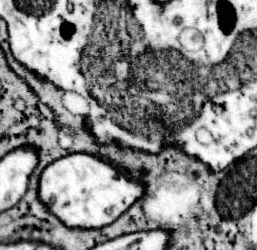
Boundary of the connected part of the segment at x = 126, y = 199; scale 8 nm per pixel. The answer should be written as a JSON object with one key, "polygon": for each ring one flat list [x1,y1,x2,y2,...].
{"polygon":[[68,154,48,164,42,170,38,186,40,202,48,208,48,212,54,214,64,226,82,230,100,230,112,224,142,196,142,192,140,182,130,180,110,164,88,154]]}

